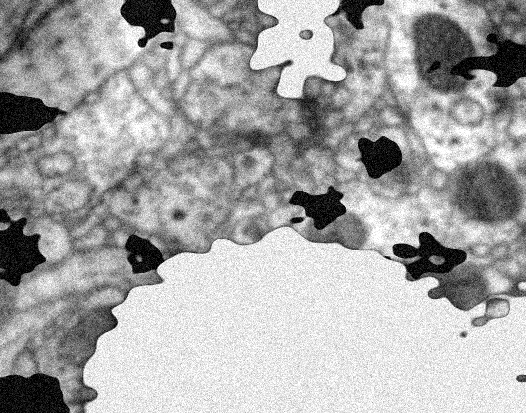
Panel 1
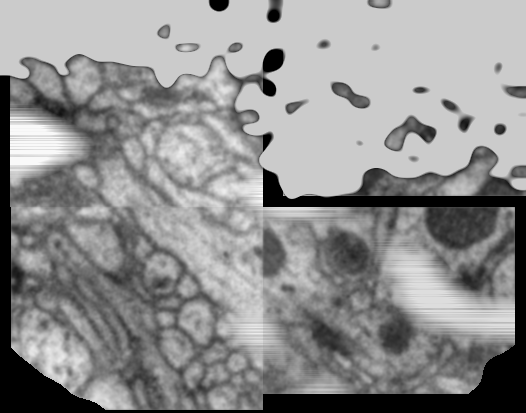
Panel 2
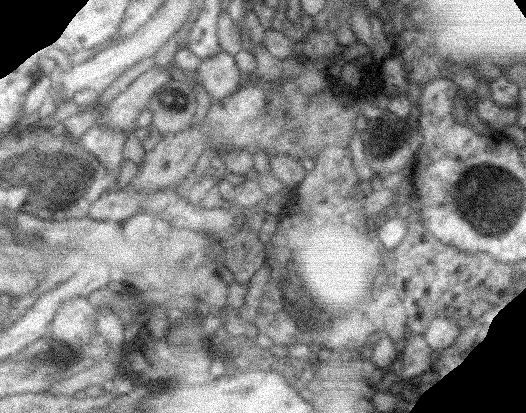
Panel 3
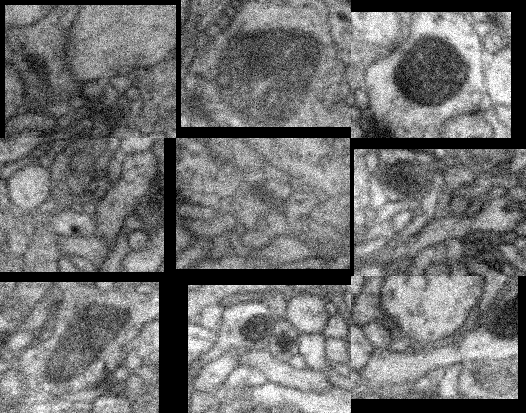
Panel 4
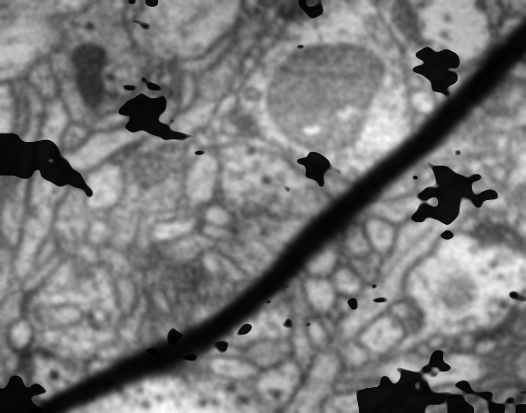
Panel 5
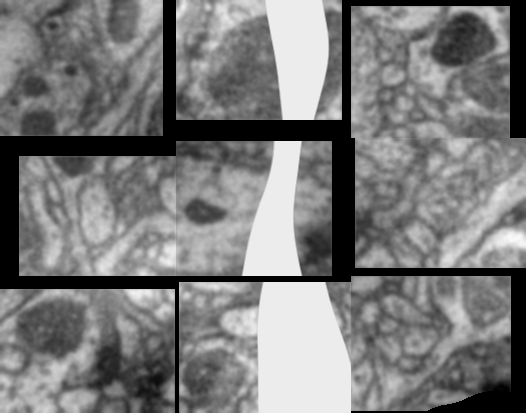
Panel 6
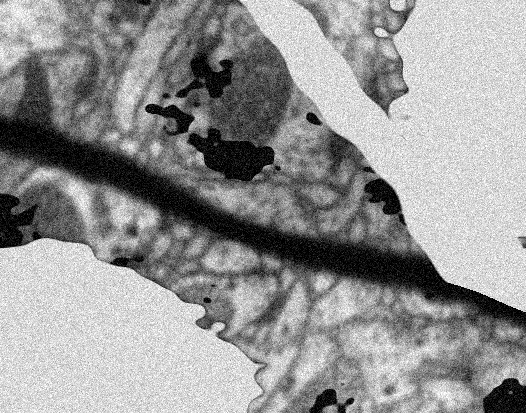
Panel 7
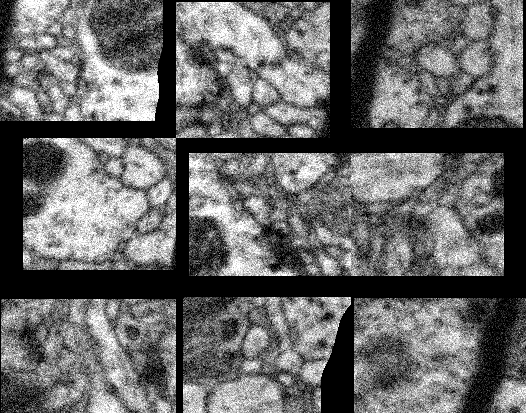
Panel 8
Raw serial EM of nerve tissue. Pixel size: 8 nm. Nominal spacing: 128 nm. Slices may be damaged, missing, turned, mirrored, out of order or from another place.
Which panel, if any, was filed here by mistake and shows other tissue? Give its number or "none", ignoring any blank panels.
none

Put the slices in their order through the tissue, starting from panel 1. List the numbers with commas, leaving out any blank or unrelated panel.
1, 2, 3, 4, 5, 6, 7, 8

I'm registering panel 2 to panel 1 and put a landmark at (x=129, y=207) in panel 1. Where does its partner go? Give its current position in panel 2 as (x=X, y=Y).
(x=155, y=125)

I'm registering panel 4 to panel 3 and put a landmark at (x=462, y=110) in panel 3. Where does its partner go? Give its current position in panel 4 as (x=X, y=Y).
(x=481, y=157)

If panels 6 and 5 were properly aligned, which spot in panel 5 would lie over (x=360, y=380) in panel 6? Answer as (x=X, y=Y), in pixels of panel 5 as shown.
(x=293, y=363)

